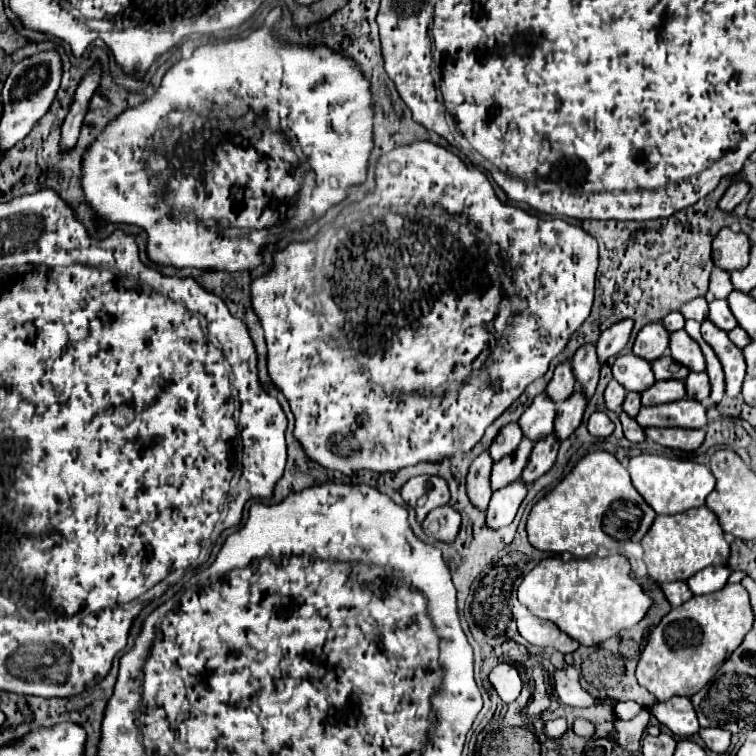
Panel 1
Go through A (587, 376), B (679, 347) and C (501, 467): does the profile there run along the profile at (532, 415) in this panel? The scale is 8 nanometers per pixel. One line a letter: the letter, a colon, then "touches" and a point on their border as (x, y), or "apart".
A: apart
B: apart
C: touches (528, 438)

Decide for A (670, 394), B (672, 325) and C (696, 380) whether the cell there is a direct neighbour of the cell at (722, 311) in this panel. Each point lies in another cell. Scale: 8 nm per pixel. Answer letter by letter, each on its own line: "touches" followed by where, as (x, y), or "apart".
A: apart
B: apart
C: apart

